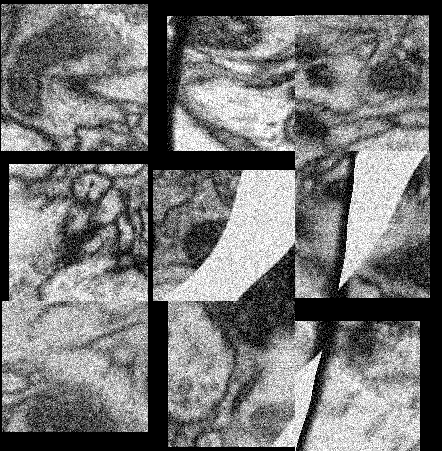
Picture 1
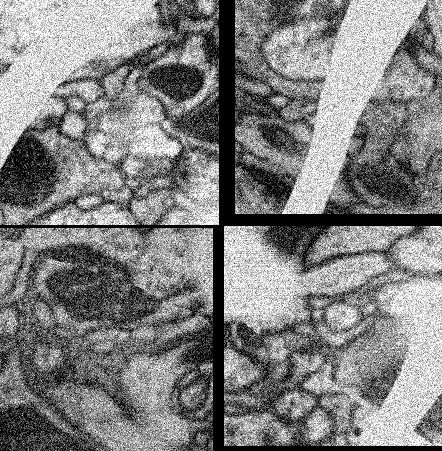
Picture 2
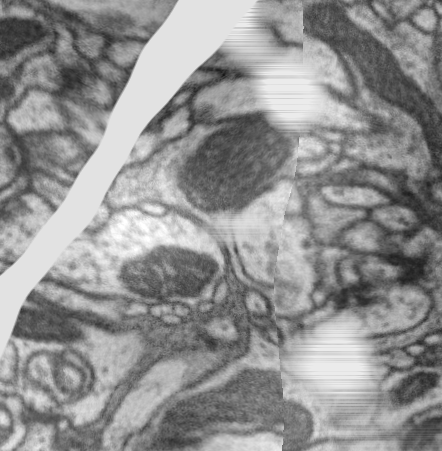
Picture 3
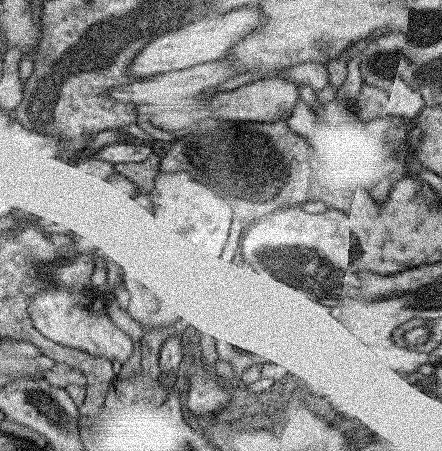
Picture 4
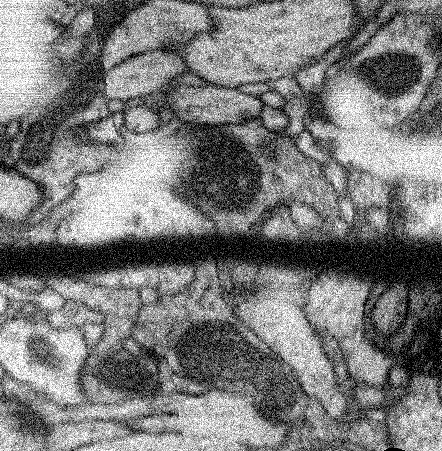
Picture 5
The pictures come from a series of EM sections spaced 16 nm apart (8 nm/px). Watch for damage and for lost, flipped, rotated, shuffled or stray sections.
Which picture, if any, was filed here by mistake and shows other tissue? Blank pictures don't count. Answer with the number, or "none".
none

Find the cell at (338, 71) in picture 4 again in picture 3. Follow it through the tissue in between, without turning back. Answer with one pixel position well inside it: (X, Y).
(89, 42)

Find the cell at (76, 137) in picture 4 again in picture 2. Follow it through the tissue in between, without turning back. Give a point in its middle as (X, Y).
(271, 238)

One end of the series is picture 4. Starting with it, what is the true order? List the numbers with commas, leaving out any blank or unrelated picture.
4, 3, 2, 1, 5

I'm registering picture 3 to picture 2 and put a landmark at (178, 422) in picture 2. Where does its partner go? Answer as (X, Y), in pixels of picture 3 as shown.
(85, 403)

